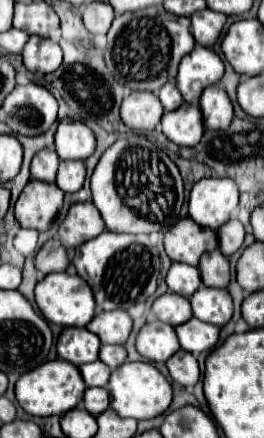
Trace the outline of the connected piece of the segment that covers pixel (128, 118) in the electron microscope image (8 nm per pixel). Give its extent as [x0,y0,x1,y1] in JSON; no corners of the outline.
[121,92,163,130]

